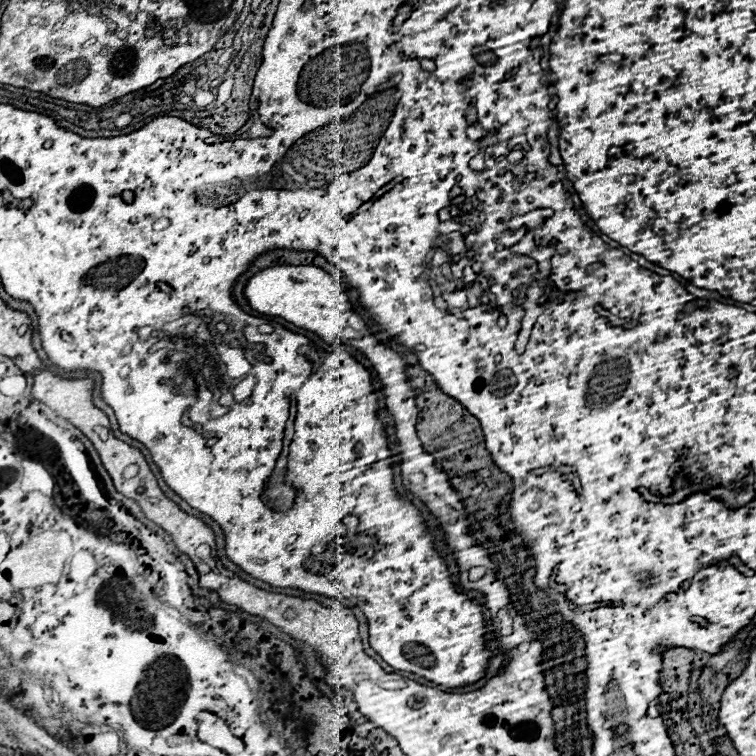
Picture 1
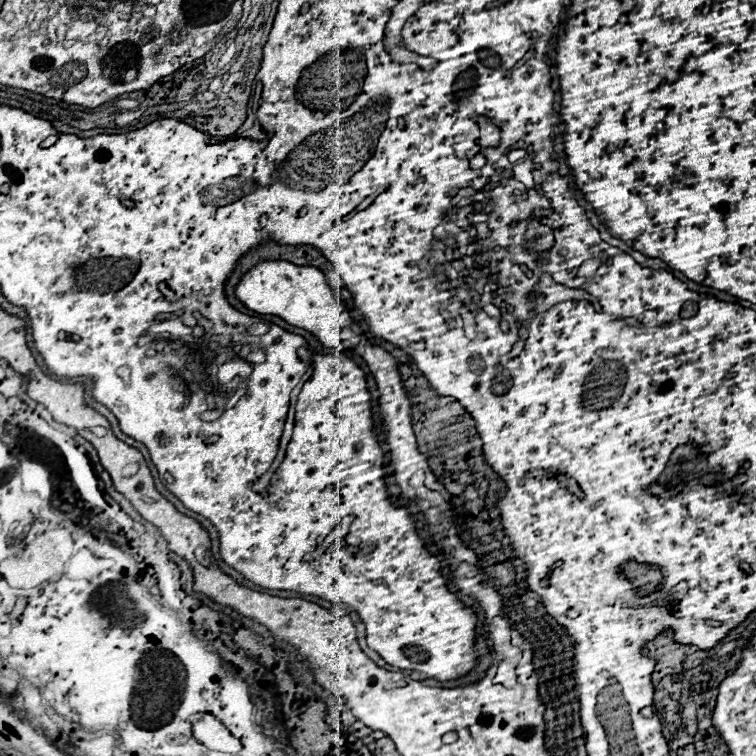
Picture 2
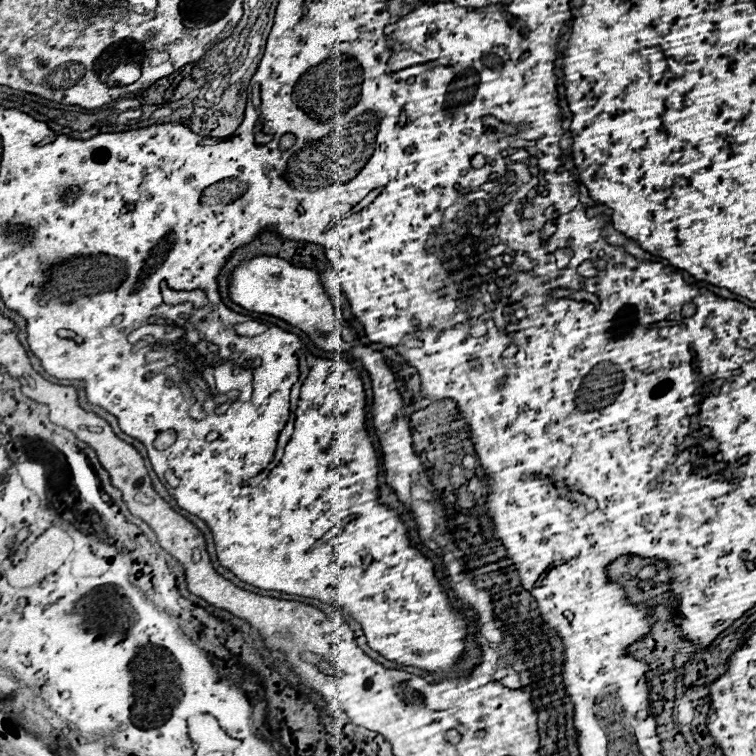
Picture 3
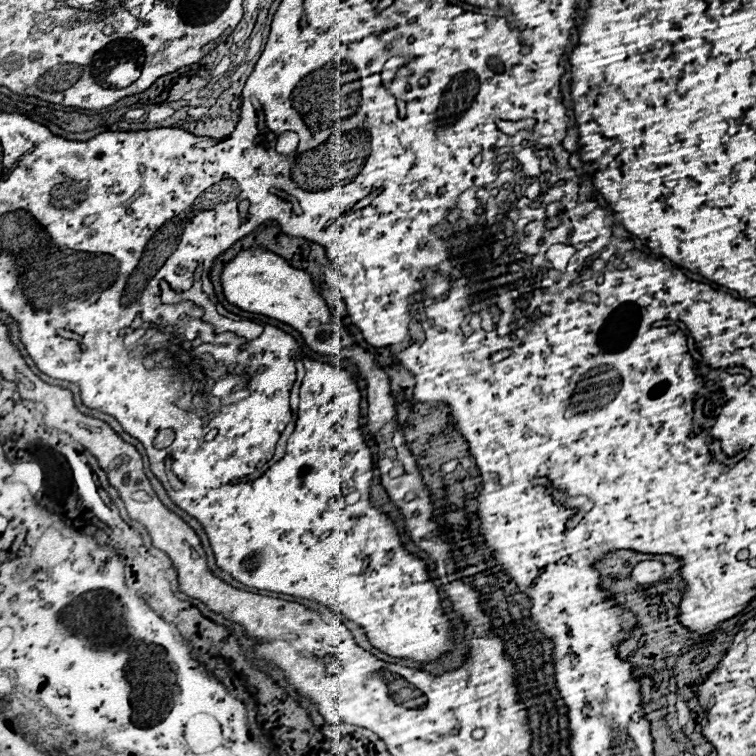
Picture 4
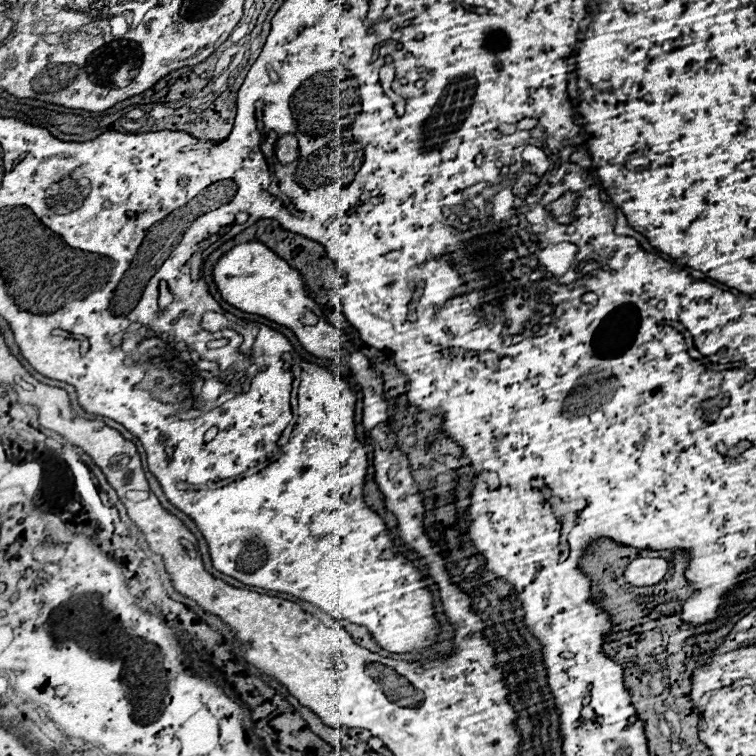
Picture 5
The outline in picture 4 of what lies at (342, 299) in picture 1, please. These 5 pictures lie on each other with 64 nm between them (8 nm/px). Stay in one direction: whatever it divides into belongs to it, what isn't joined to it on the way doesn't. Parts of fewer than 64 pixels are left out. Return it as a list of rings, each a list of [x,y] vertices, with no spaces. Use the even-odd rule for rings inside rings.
[[[248,248],[240,250],[228,264],[224,264],[220,274],[224,296],[230,304],[252,312],[252,314],[264,314],[268,318],[280,320],[284,324],[290,324],[294,330],[298,330],[308,344],[310,350],[318,354],[336,355],[342,350],[342,339],[347,337],[345,329],[331,322],[330,310],[326,302],[316,292],[310,274],[304,270],[292,268],[284,258],[278,258],[278,254],[270,254],[262,248]],[[310,320],[318,320],[320,326],[308,326]],[[338,328],[342,328],[339,333]],[[333,349],[333,350],[332,350]]]

